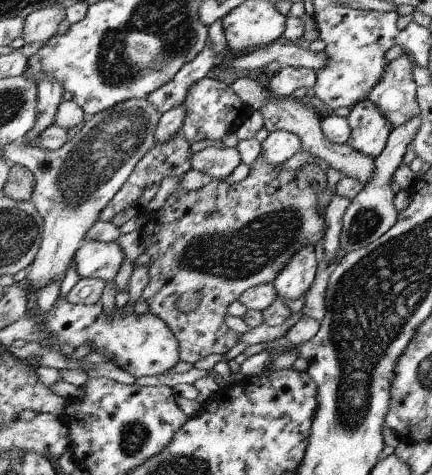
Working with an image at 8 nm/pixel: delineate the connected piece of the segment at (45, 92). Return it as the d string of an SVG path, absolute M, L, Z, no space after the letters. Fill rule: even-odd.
M41 76L39 82L35 85L36 92L36 119L34 125L23 133L20 141L31 146L36 146L33 142L47 127L50 127L55 120L57 105L61 102L61 95L64 92L63 87L53 78Z

